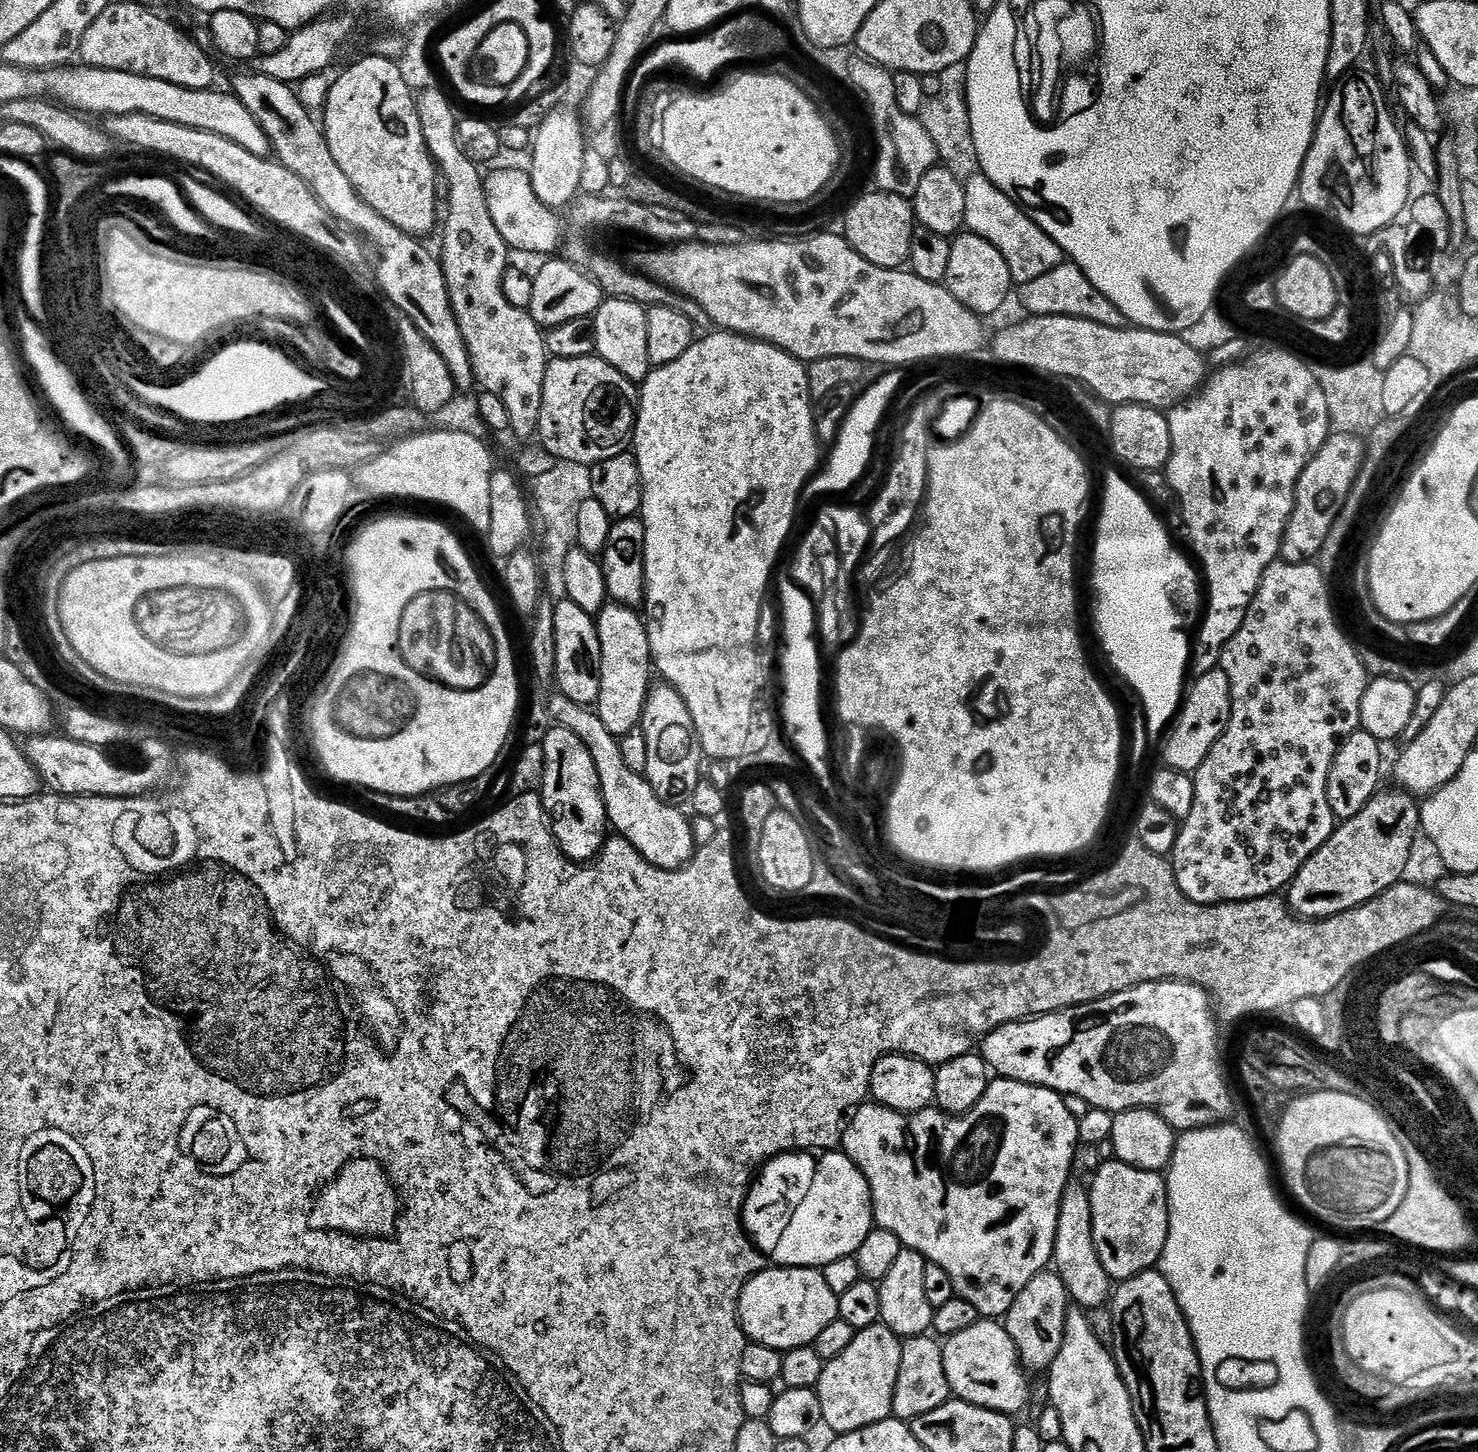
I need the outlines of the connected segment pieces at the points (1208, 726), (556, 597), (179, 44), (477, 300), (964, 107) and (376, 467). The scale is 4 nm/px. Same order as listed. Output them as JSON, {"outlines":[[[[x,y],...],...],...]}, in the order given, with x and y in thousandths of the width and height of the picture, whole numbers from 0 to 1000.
{"outlines":[[[[823,459],[816,464],[809,466],[803,475],[798,486],[798,490],[790,505],[788,512],[788,524],[790,528],[795,532],[809,533],[816,525],[819,517],[821,517],[821,511],[828,507],[831,502],[834,491],[834,479],[832,478],[832,467],[829,467],[828,461]]],[[[378,317],[371,326],[361,330],[360,344],[363,357],[367,360],[367,377],[363,381],[366,404],[376,415],[383,412],[383,382],[390,375],[390,362],[392,348],[401,343],[401,328],[399,320]]],[[[91,1],[74,2],[73,6],[69,7],[69,10],[66,10],[66,12],[64,12],[64,15],[58,21],[54,30],[53,41],[57,41],[55,42],[60,47],[71,47],[99,54],[107,54],[110,56],[115,56],[129,62],[143,61],[146,55],[146,47],[143,45],[143,40],[134,31],[130,30],[129,25],[124,25],[115,14],[110,14],[108,10],[108,8],[97,6]]],[[[313,103],[300,105],[295,112],[304,123],[303,152],[299,154],[300,166],[296,178],[300,185],[307,219],[310,219],[310,227],[313,227],[322,264],[342,280],[346,300],[352,303],[359,300],[361,302],[365,297],[367,263],[372,247],[368,238],[369,229],[357,214],[342,208],[340,191],[345,183],[345,171],[340,161],[337,161],[334,150],[332,150],[325,116],[314,108]]],[[[646,44],[635,50],[637,62],[626,68],[625,74],[621,79],[622,86],[632,95],[632,101],[635,112],[651,125],[663,118],[662,103],[659,103],[659,95],[656,90],[656,76],[655,75],[655,45]]],[[[288,296],[281,300],[279,300],[277,303],[271,303],[265,310],[260,311],[254,317],[250,317],[250,320],[245,320],[240,326],[240,331],[240,335],[244,339],[246,338],[248,341],[252,342],[254,344],[265,344],[269,342],[271,344],[288,344],[290,347],[298,347],[300,350],[306,350],[321,366],[325,368],[329,367],[332,362],[332,329],[334,324],[333,320],[333,311],[329,307],[329,305],[327,302],[317,299],[300,298],[297,296]]]]}

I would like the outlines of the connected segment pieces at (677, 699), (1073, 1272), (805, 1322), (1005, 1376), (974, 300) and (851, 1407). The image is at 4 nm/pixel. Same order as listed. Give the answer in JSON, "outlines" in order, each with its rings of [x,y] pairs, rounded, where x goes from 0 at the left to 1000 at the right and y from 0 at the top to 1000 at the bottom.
{"outlines":[[[[447,470],[439,476],[432,503],[437,508],[437,530],[435,534],[440,539],[442,547],[445,547],[445,550],[451,554],[465,554],[470,547],[470,543],[475,537],[475,519],[470,503],[470,494],[467,494],[464,483],[461,483],[460,479],[453,472]]],[[[723,814],[719,822],[712,871],[721,886],[723,896],[729,902],[738,902],[748,900],[753,895],[754,882],[748,877],[743,861],[740,861],[740,836],[737,833],[737,822],[733,815],[728,815]]],[[[520,872],[502,888],[501,915],[508,925],[521,927],[528,933],[546,928],[567,908],[568,895],[555,874]]],[[[664,908],[659,913],[656,913],[656,916],[651,916],[651,919],[641,921],[638,924],[637,928],[640,949],[643,952],[644,961],[646,963],[653,964],[654,967],[658,967],[671,972],[679,972],[683,977],[687,976],[687,972],[690,972],[695,968],[697,948],[690,937],[689,927],[686,927],[686,923],[679,915],[679,911],[671,908]]],[[[653,159],[644,165],[643,180],[638,195],[643,200],[643,202],[645,202],[645,205],[648,205],[648,208],[651,208],[651,211],[654,211],[664,219],[669,219],[668,218],[673,217],[681,208],[682,203],[684,201],[685,203],[686,201],[686,196],[683,191],[683,183],[681,183],[681,178],[678,178],[678,175],[675,175],[675,172],[673,172],[673,169],[670,169],[670,167],[667,167],[667,164],[662,164],[656,159]]],[[[595,910],[587,915],[580,917],[578,924],[567,935],[558,939],[553,958],[556,966],[557,980],[559,983],[560,981],[563,988],[581,986],[604,975],[604,966],[605,966],[605,959],[608,952],[608,945],[610,941],[611,929],[612,926],[610,921],[606,920],[599,912]]]]}

